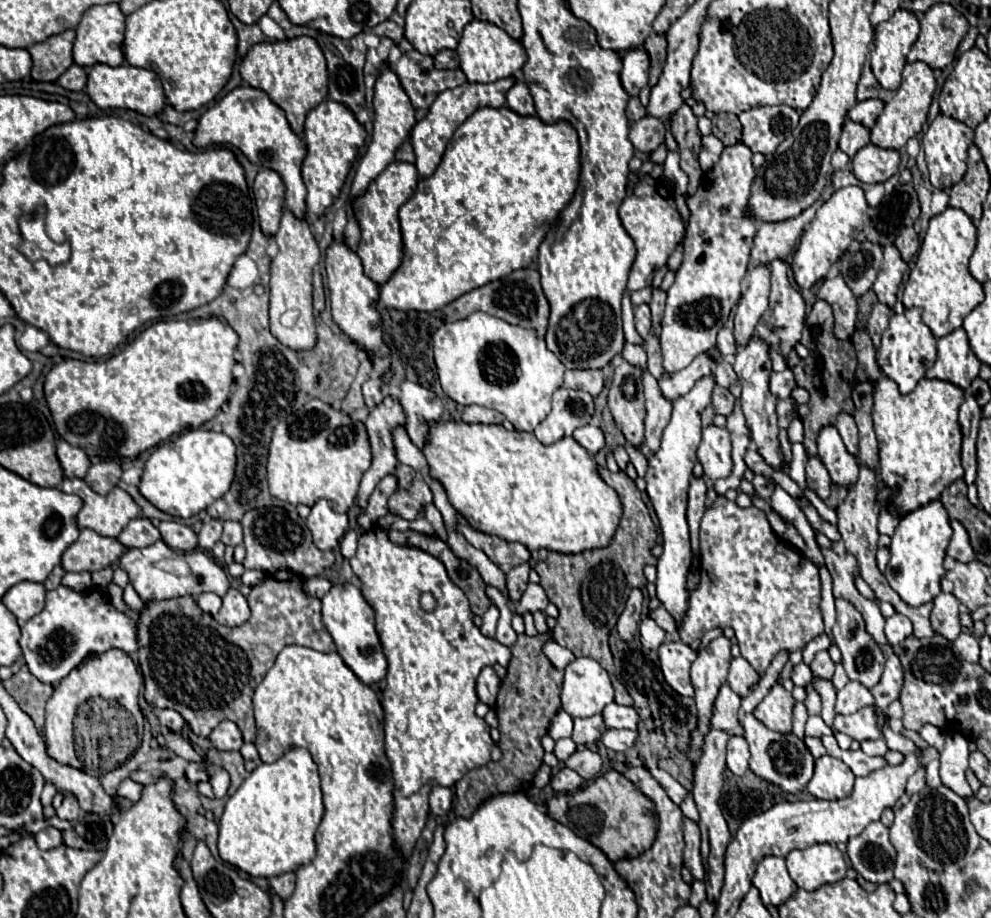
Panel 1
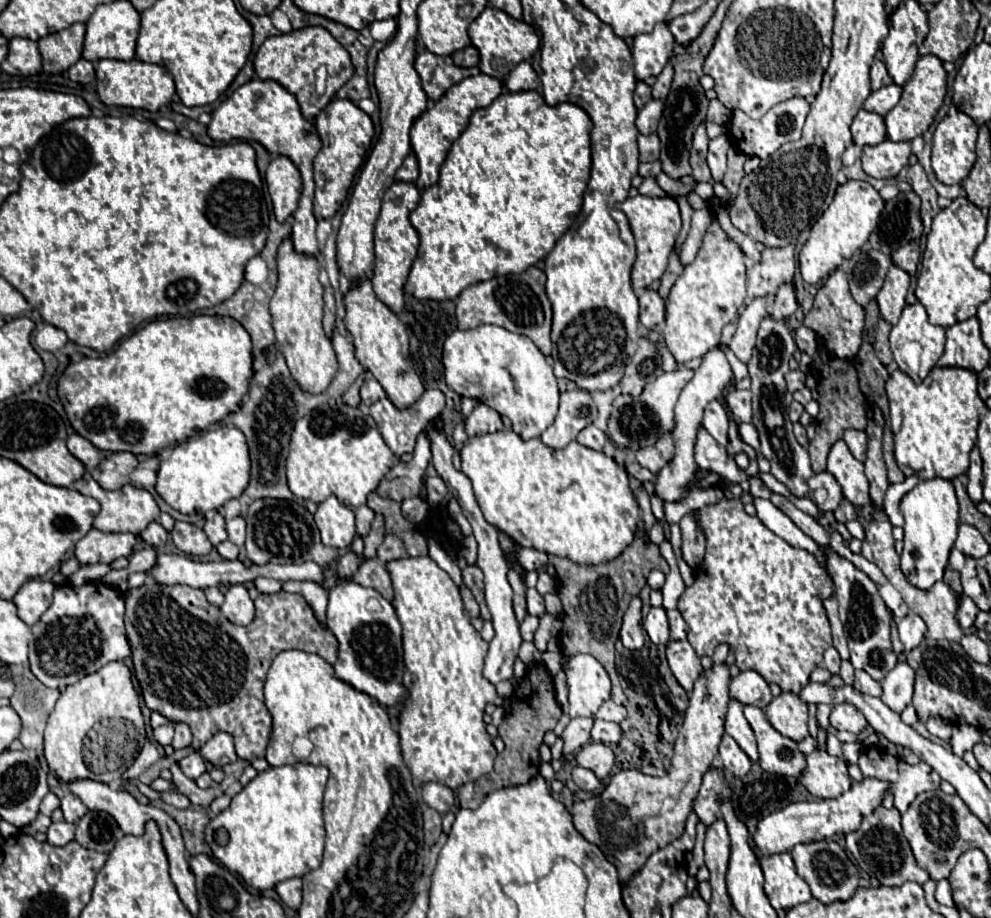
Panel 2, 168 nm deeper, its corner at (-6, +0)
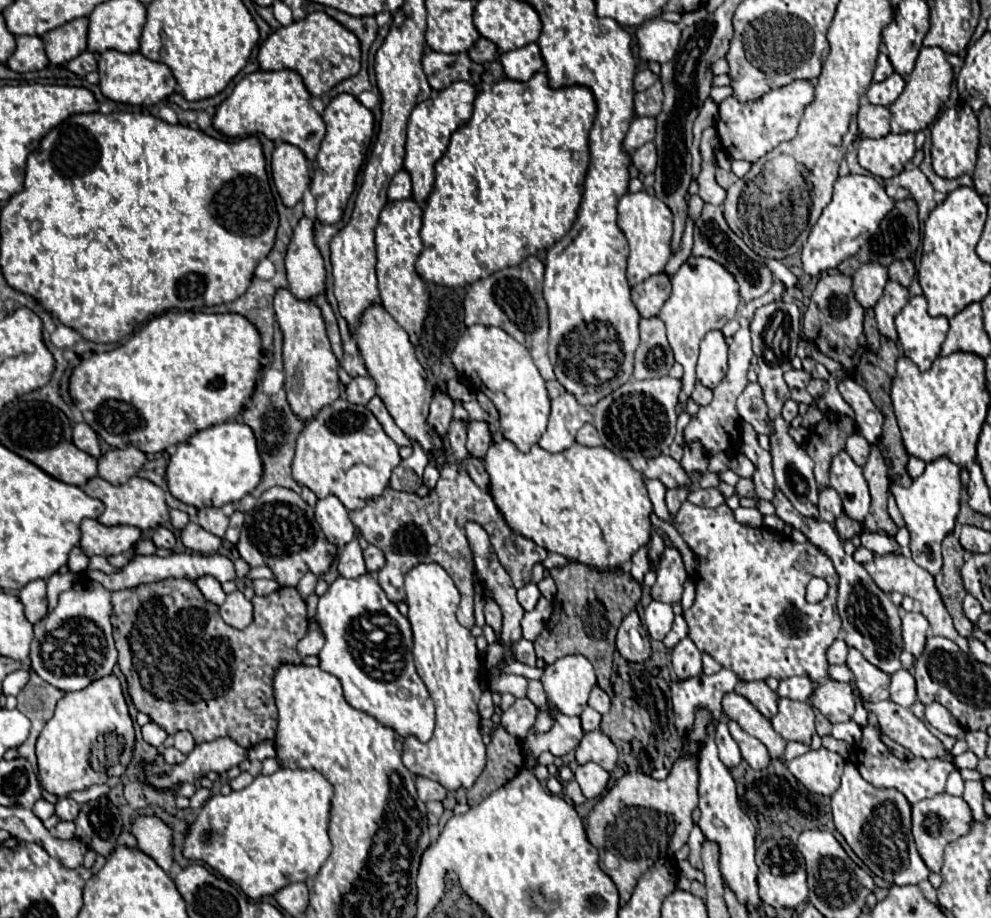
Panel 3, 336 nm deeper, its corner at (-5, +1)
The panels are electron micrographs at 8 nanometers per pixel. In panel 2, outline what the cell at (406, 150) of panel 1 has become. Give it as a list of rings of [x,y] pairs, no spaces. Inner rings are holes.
[[[409,154],[403,162],[403,166],[397,170],[395,174],[395,182],[415,182],[419,176],[419,168],[417,168],[417,158],[413,154]]]

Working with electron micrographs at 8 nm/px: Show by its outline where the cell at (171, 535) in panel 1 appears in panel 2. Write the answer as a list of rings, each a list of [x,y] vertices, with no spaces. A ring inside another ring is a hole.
[[[177,522],[173,532],[171,532],[171,536],[173,536],[175,546],[185,554],[205,556],[205,554],[209,554],[213,550],[213,544],[209,542],[207,534],[201,528],[193,526],[193,524]]]

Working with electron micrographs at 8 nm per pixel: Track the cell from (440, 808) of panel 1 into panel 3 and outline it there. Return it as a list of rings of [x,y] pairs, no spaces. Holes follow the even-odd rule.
[[[416,777],[416,789],[422,801],[444,801],[446,797],[446,789],[440,783],[430,781],[426,777]]]

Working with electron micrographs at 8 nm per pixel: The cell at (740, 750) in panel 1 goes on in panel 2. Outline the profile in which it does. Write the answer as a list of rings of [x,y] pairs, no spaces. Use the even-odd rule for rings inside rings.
[[[723,736],[721,744],[719,744],[719,758],[721,764],[727,772],[731,772],[733,776],[745,776],[751,768],[751,760],[749,756],[737,746],[737,742],[731,736]]]

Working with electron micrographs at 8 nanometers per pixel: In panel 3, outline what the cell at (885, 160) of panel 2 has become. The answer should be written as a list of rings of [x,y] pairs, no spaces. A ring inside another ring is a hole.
[[[888,133],[880,139],[862,139],[858,149],[858,163],[876,177],[890,179],[898,175],[914,157],[914,135]]]

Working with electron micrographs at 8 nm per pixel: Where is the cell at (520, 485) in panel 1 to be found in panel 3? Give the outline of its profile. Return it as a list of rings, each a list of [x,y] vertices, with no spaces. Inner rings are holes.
[[[500,439],[488,447],[482,463],[490,477],[488,493],[504,515],[508,527],[548,553],[560,553],[568,561],[578,561],[596,569],[614,569],[626,565],[632,555],[650,541],[652,503],[642,473],[632,469],[624,457],[614,455],[606,447],[574,443],[570,449],[556,455],[544,451],[540,445],[532,445],[528,453],[522,453],[512,441]]]

